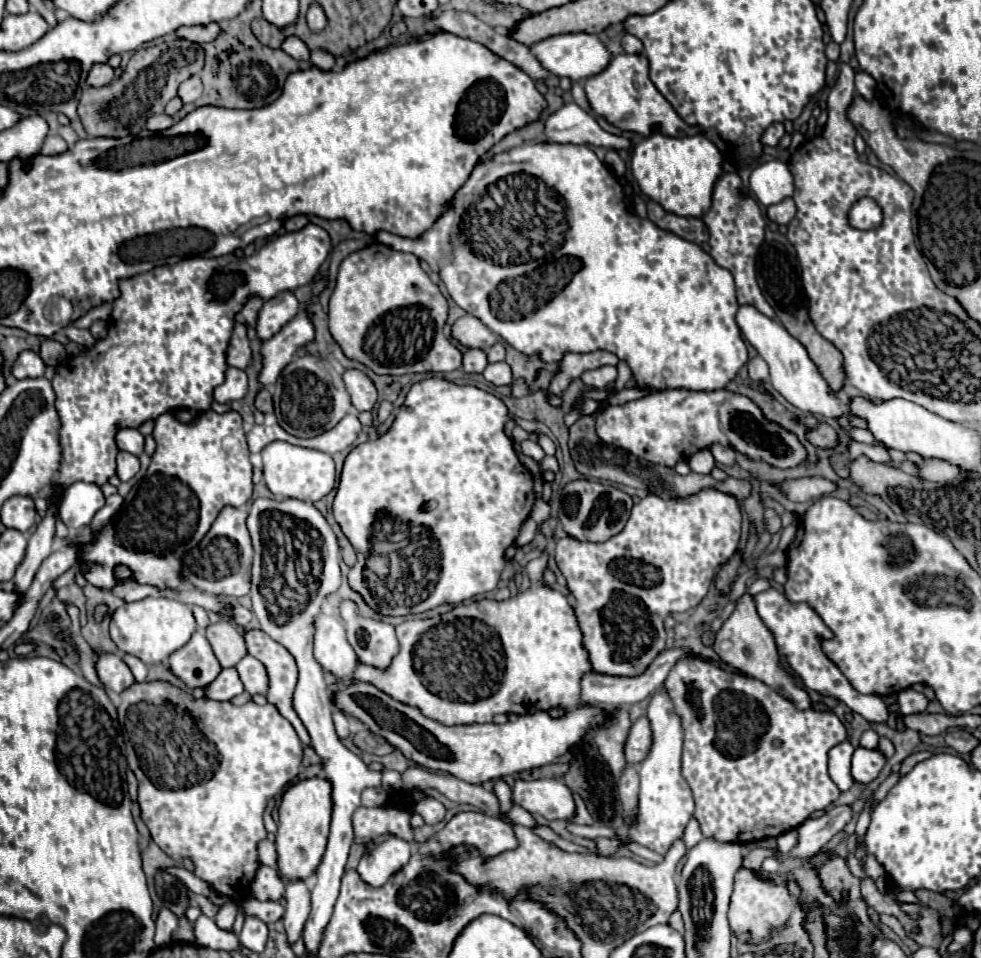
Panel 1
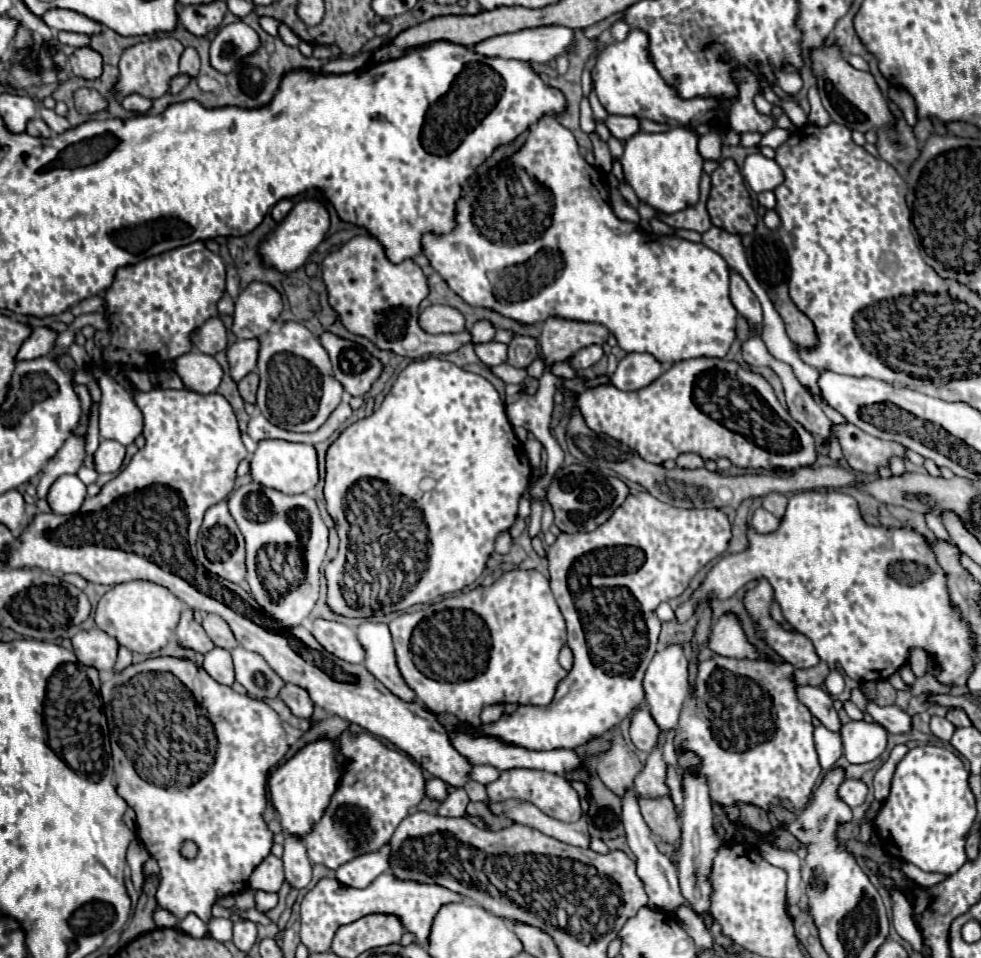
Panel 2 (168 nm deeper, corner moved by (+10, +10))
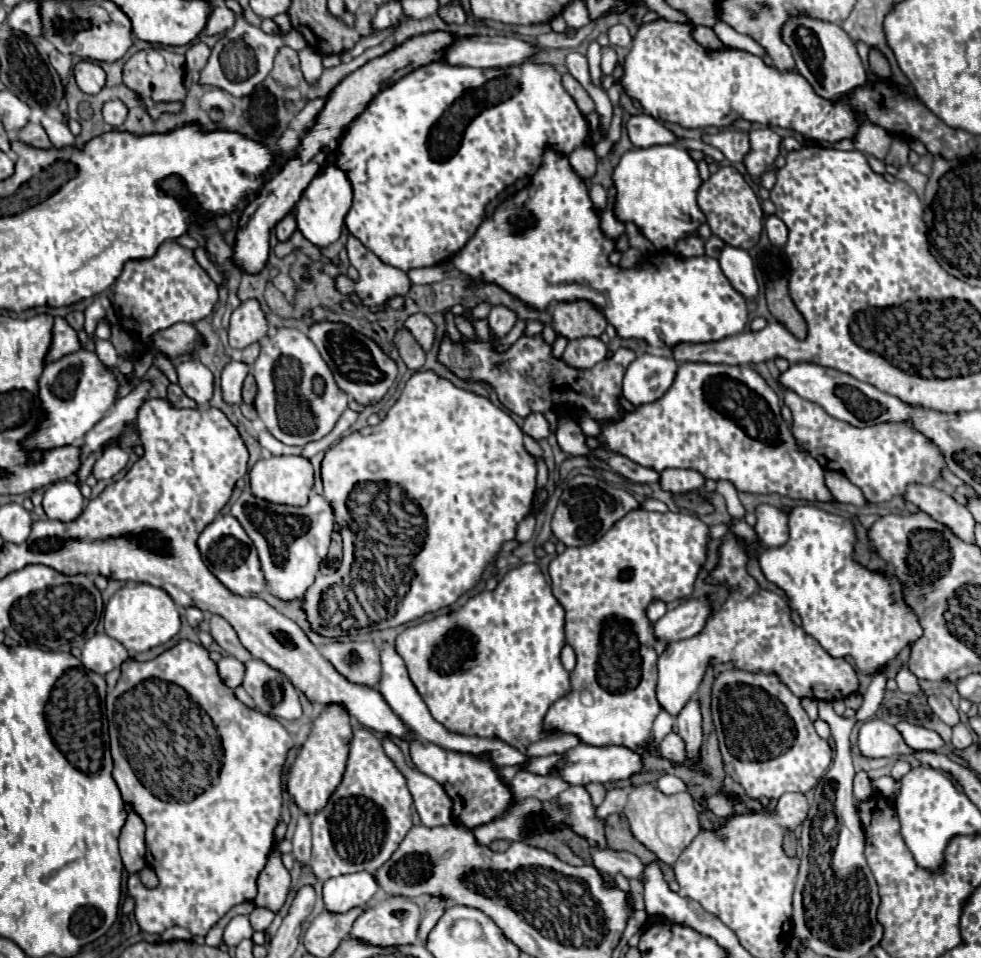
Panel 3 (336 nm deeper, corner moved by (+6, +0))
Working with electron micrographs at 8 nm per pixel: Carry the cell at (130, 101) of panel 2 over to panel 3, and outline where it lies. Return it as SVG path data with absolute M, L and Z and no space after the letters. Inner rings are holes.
M116 99L116 101L106 101L106 103L104 103L102 117L104 117L104 121L106 121L108 125L112 125L112 127L122 125L124 119L126 119L126 115L128 115L128 107L126 107L122 101Z

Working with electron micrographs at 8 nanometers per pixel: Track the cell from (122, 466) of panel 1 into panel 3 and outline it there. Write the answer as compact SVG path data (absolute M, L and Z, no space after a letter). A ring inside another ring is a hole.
M108 447L94 463L92 473L96 479L112 479L126 467L126 463L128 463L128 451L124 451L122 447Z

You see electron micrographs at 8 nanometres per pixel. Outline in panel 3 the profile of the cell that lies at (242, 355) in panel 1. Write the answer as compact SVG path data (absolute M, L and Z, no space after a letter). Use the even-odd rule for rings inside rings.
M174 323L168 329L156 331L152 335L152 341L162 353L174 357L174 355L190 353L194 345L200 341L200 335L196 327L190 323Z

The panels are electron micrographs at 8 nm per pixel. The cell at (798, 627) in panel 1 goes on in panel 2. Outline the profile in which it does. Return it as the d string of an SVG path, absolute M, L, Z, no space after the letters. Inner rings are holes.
M866 699L866 713L870 713L870 717L876 723L880 723L888 733L906 733L906 731L910 731L912 719L896 705L880 707L872 699Z

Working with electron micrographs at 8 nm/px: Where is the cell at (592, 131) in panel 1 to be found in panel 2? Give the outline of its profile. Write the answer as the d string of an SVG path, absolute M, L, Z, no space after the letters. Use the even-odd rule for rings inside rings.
M608 115L606 117L606 127L610 129L610 135L620 139L620 141L626 141L628 137L632 137L634 133L640 131L638 119L630 119L626 115Z

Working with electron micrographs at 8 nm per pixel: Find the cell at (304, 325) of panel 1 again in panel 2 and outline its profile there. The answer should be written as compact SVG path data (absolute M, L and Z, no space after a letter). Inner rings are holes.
M242 339L228 347L226 355L230 361L230 375L234 381L240 381L242 377L246 377L256 369L258 349L260 349L258 339Z

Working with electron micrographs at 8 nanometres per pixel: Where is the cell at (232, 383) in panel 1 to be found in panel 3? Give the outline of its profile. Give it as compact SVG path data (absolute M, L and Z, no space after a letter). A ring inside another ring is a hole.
M186 361L176 367L182 391L198 405L206 405L212 397L212 373L200 361Z

